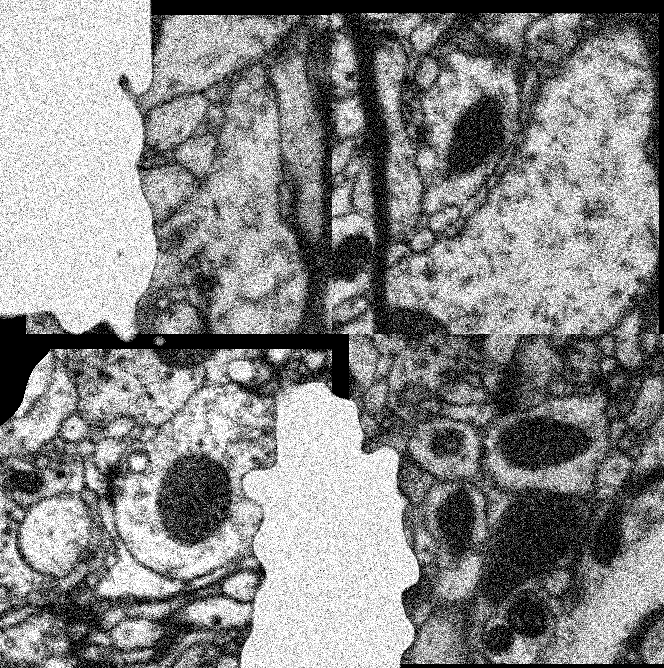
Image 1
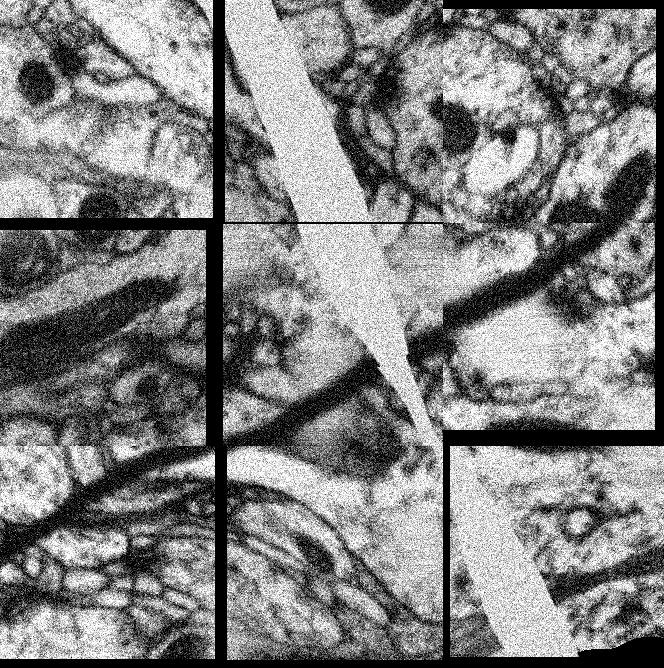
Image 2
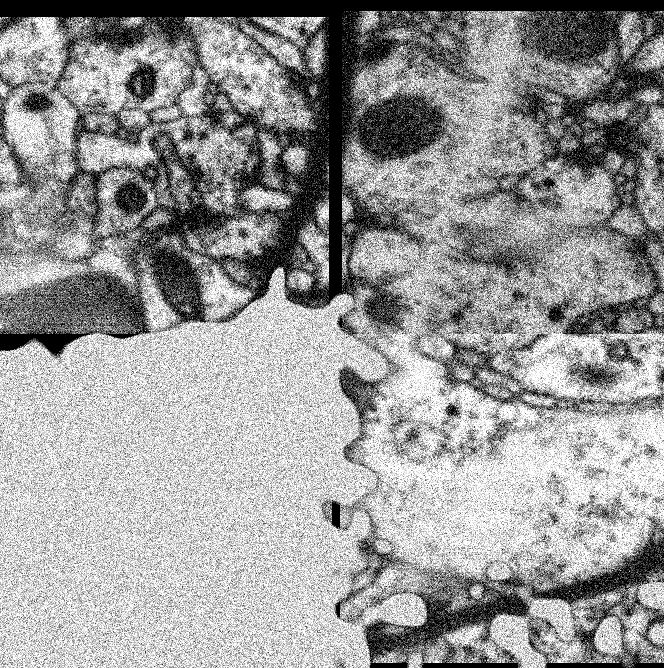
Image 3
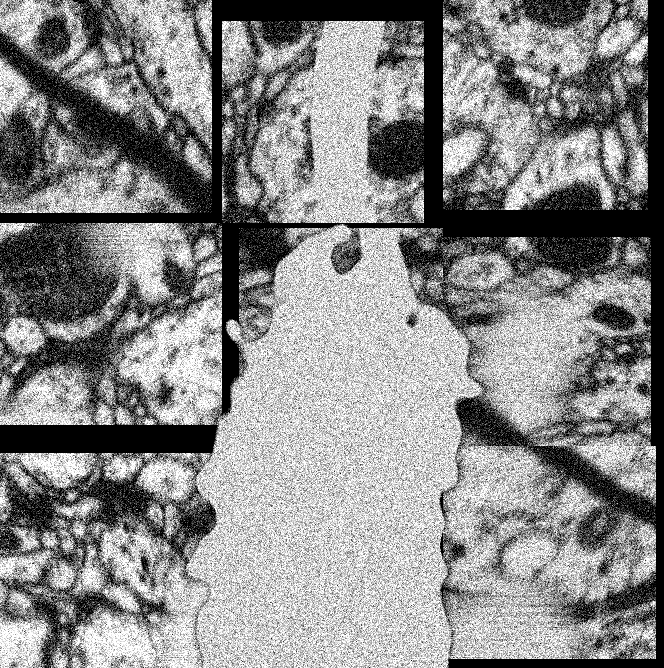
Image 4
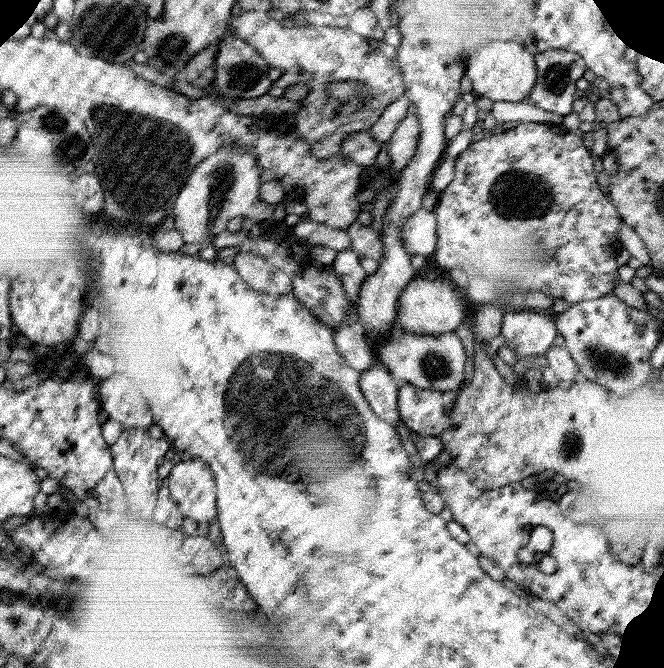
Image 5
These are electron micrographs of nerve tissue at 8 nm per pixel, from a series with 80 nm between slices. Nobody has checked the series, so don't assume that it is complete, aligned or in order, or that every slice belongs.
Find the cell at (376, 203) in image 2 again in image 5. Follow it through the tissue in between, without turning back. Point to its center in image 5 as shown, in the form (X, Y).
(419, 235)

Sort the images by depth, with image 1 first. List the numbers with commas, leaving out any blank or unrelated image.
1, 3, 5, 4, 2

